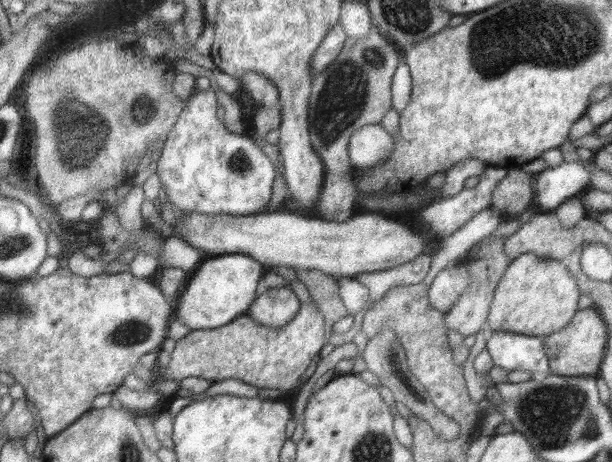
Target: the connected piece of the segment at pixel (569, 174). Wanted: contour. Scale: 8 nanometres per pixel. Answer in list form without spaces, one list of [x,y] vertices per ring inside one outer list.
[[[562,163],[537,175],[534,201],[544,210],[555,211],[568,197],[590,187],[589,167],[582,163]]]

